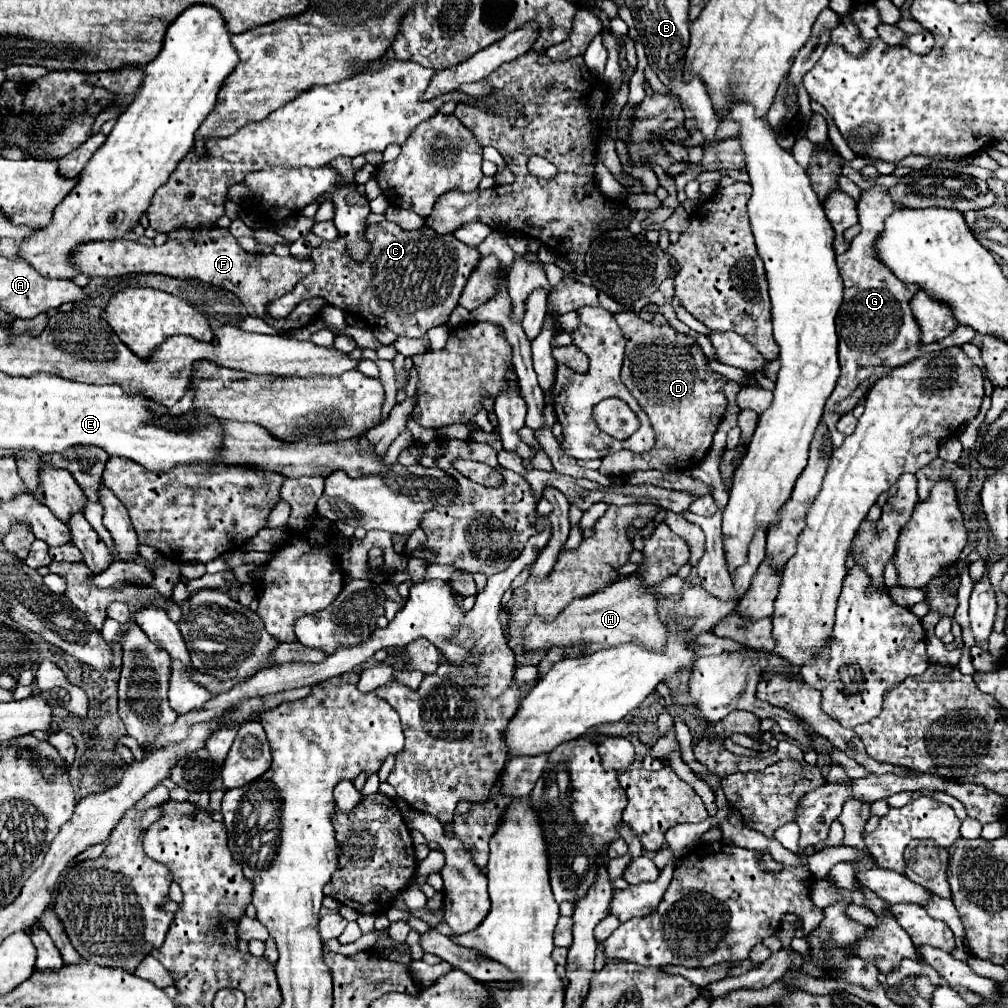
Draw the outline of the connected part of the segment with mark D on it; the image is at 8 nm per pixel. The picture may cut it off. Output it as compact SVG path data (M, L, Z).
M616 313L614 317L626 339L624 361L630 361L622 367L622 381L648 415L656 433L656 445L648 453L632 453L628 449L616 451L602 459L598 471L602 475L620 477L644 469L670 473L692 467L706 457L712 435L724 419L728 405L726 397L720 393L724 379L706 367L704 353L692 337L678 333L672 327L646 323L636 313Z

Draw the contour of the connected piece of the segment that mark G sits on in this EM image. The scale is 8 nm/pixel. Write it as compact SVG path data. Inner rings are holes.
M872 187L864 191L862 199L858 201L858 223L862 231L852 239L848 251L836 255L838 271L844 281L844 301L836 317L838 359L842 373L836 383L836 389L832 391L826 403L826 411L836 411L840 415L852 411L856 403L866 395L866 391L880 377L886 377L894 367L906 365L930 351L970 343L976 335L972 327L958 325L946 339L935 341L932 345L920 345L920 329L916 327L916 321L912 319L912 311L908 305L912 293L916 293L918 287L904 285L872 253L872 243L882 233L884 217L888 217L894 209L900 207L892 203L892 199L884 191L884 187Z

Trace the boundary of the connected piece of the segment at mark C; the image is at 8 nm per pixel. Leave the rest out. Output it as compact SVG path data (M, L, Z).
M382 221L382 223L370 225L366 237L368 237L368 241L372 241L372 251L370 251L368 259L362 263L356 263L350 259L342 237L338 237L336 241L322 241L320 247L314 247L312 261L316 263L316 267L308 277L304 277L298 283L298 295L296 295L296 287L294 287L284 297L270 301L266 305L268 315L272 315L274 319L288 317L288 313L292 313L296 303L304 301L304 293L310 293L312 297L322 295L330 305L334 305L338 309L360 315L362 321L370 327L386 327L390 331L394 331L396 335L404 335L404 337L424 337L430 327L444 325L448 321L450 313L454 311L454 307L458 305L460 293L462 293L470 273L476 269L476 265L480 261L478 249L462 245L450 233L440 235L428 227L422 227L416 231L404 231L392 221Z

